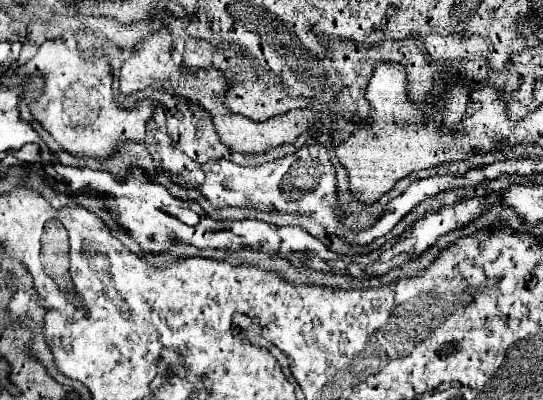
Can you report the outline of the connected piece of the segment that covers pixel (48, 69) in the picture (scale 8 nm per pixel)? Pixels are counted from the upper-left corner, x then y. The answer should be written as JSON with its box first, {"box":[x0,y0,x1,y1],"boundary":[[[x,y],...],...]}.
{"box":[16,40,164,158],"boundary":[[[46,40],[30,62],[16,68],[16,74],[40,74],[46,78],[44,94],[30,106],[30,110],[32,116],[54,136],[54,140],[64,150],[78,156],[104,158],[118,150],[120,140],[138,140],[138,134],[156,132],[156,114],[158,120],[162,120],[164,106],[150,98],[138,100],[134,108],[122,108],[120,104],[116,104],[116,98],[112,94],[112,66],[104,52],[94,50],[92,60],[86,60],[82,50],[72,52],[66,48],[66,52],[60,54],[54,54],[54,50],[58,50],[54,48],[54,40]]]}

